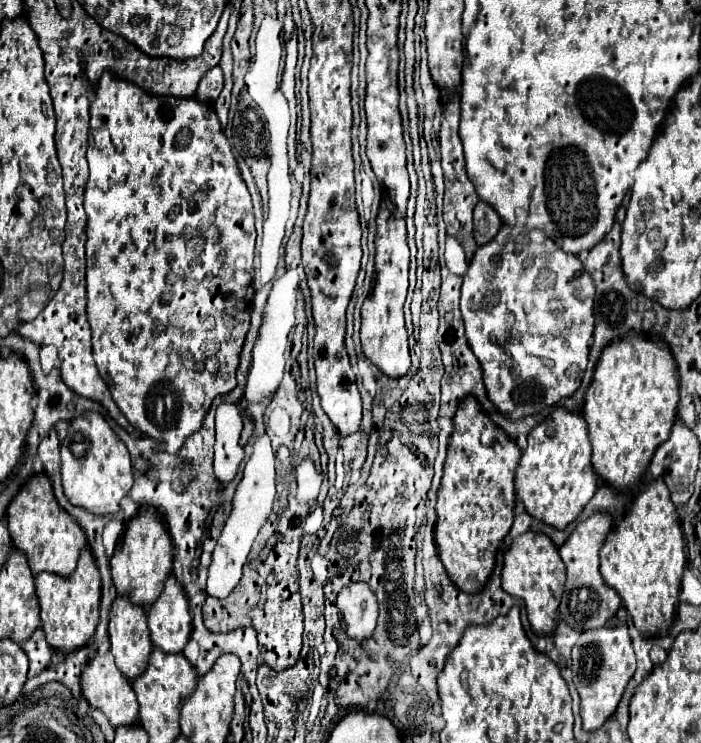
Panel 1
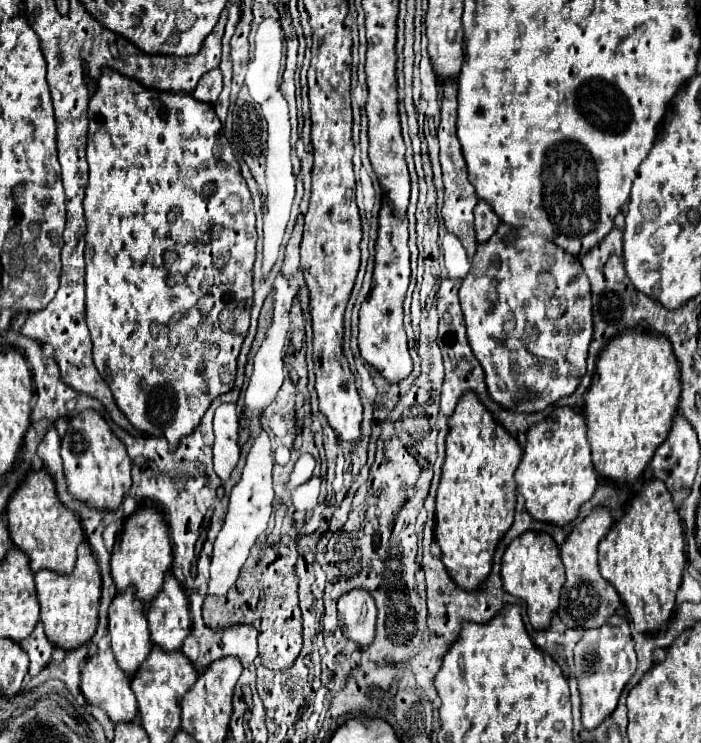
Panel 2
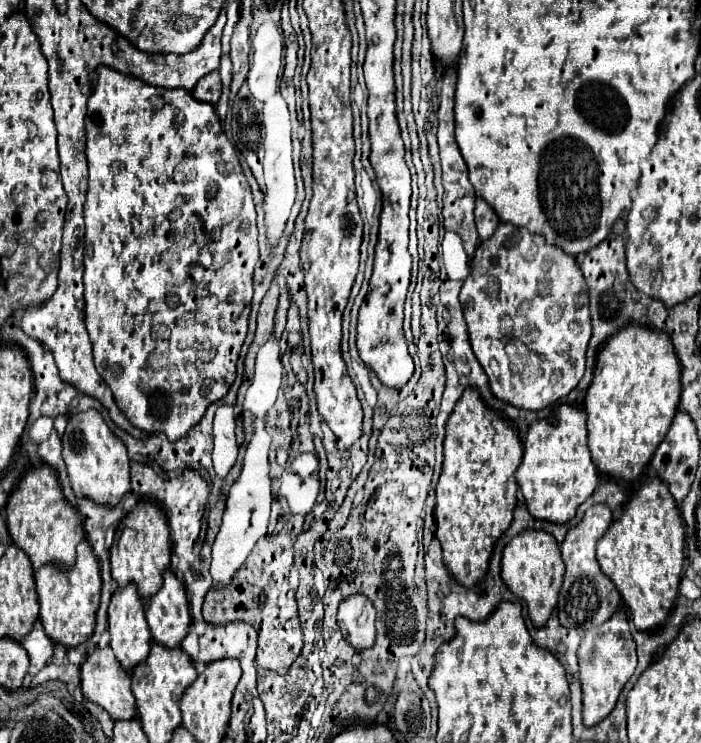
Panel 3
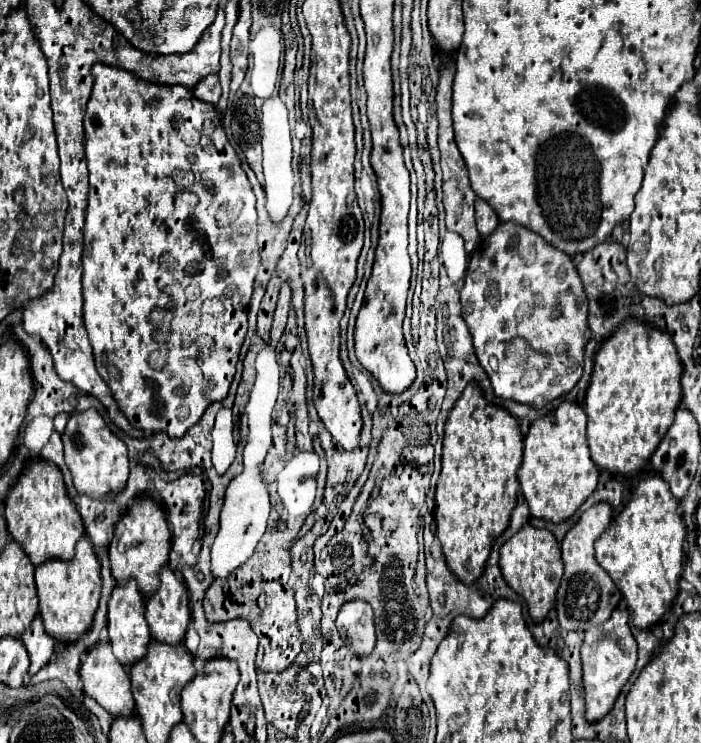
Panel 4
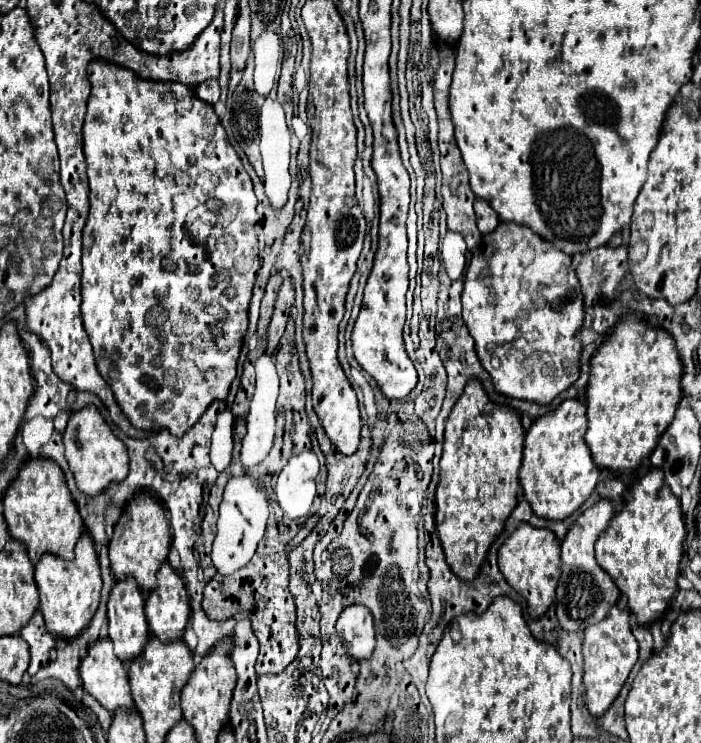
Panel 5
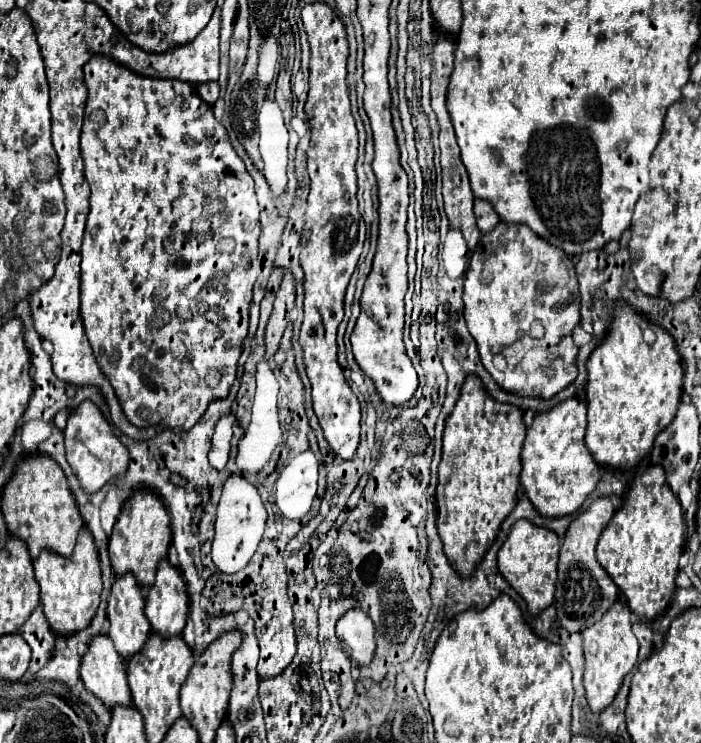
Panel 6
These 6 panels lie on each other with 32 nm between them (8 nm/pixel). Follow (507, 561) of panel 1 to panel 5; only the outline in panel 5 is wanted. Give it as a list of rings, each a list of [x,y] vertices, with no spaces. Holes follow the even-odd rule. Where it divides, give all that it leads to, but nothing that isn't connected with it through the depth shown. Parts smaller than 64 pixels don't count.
[[[520,522],[498,550],[498,568],[506,582],[526,598],[528,614],[532,618],[542,616],[554,602],[554,590],[560,578],[560,540],[548,528],[534,528],[528,522]]]

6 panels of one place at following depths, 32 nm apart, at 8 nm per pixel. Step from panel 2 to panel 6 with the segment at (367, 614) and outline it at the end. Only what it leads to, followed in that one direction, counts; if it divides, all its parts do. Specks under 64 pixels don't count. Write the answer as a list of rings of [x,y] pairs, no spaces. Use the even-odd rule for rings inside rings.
[[[352,610],[336,624],[342,650],[356,666],[368,666],[374,658],[374,624],[366,612]]]

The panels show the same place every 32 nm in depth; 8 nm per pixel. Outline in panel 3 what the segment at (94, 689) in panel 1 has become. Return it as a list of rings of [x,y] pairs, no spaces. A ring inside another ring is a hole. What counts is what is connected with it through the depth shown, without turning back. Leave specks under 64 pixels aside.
[[[96,648],[86,662],[80,668],[80,678],[82,678],[82,692],[88,700],[96,702],[98,706],[102,706],[112,720],[130,720],[136,716],[136,702],[134,702],[134,694],[130,690],[130,674],[120,666],[120,662],[114,658],[112,648]]]

